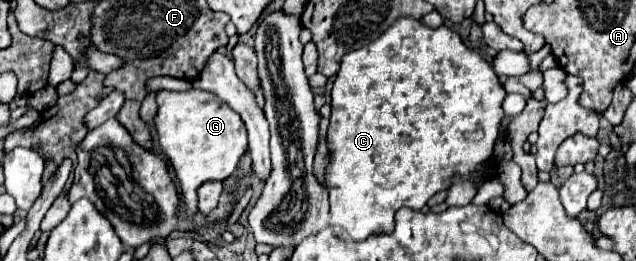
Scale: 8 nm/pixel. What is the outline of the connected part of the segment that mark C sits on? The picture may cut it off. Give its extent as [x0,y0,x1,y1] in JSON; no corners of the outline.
[324,17,506,241]

